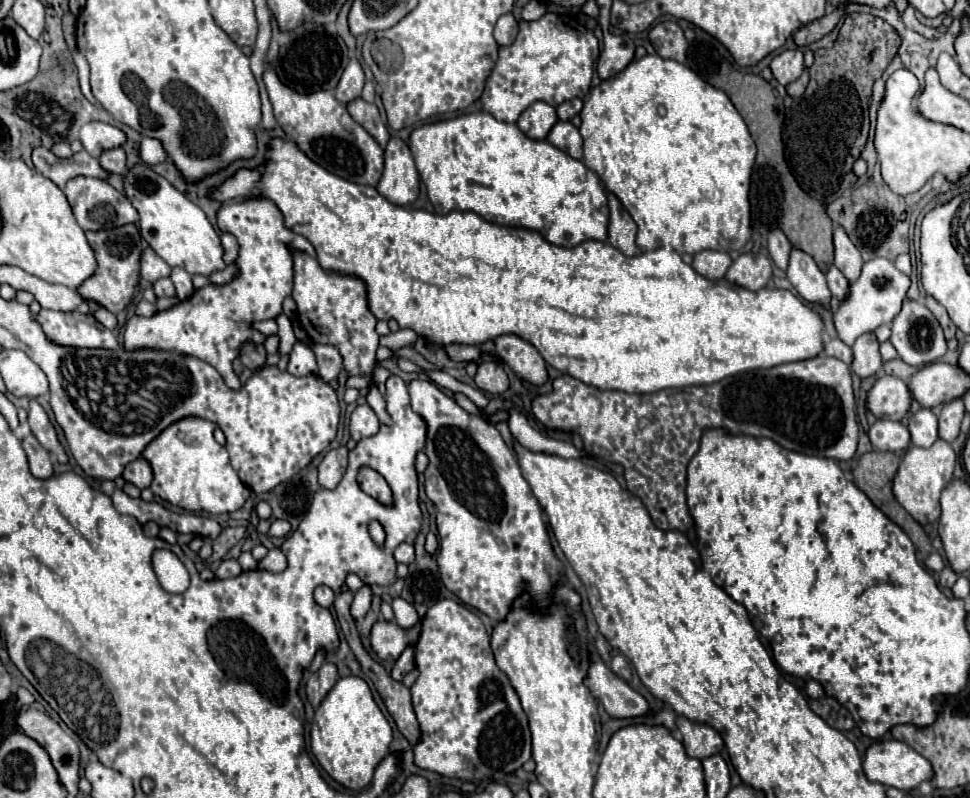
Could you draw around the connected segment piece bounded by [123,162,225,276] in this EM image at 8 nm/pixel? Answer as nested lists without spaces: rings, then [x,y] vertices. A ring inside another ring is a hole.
[[[145,162],[135,164],[123,174],[123,194],[139,212],[139,232],[143,240],[169,264],[185,268],[189,274],[209,276],[215,270],[223,270],[223,250],[217,232],[207,220],[205,212],[187,200],[177,188],[173,188],[163,176],[159,176]]]

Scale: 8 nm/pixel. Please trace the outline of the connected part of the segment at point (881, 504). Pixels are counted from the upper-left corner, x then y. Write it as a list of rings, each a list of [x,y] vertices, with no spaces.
[[[867,452],[859,458],[859,464],[857,464],[857,470],[853,470],[853,482],[855,486],[867,494],[867,498],[893,522],[897,522],[897,526],[901,526],[901,530],[905,530],[905,534],[911,538],[911,542],[915,544],[915,550],[917,550],[917,560],[923,562],[929,554],[931,554],[931,540],[927,538],[925,530],[921,528],[921,524],[917,524],[911,514],[895,500],[893,492],[891,492],[891,482],[893,482],[893,476],[897,472],[897,466],[899,466],[899,458],[893,454],[893,452]]]

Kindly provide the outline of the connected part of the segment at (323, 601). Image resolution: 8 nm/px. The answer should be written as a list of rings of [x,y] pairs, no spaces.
[[[319,586],[319,588],[315,590],[315,600],[317,600],[317,604],[323,606],[323,608],[329,608],[329,606],[333,604],[333,598],[335,598],[335,594],[333,594],[331,588],[327,588],[327,586]]]

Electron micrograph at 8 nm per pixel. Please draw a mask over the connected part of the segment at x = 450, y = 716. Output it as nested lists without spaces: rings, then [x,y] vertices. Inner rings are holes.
[[[441,600],[427,610],[425,618],[421,620],[419,640],[415,644],[415,666],[419,670],[419,678],[411,686],[411,696],[421,738],[413,746],[413,754],[419,768],[469,782],[473,782],[473,778],[503,780],[531,758],[531,732],[519,696],[509,684],[509,678],[493,660],[489,634],[481,618],[469,608],[457,600]]]

